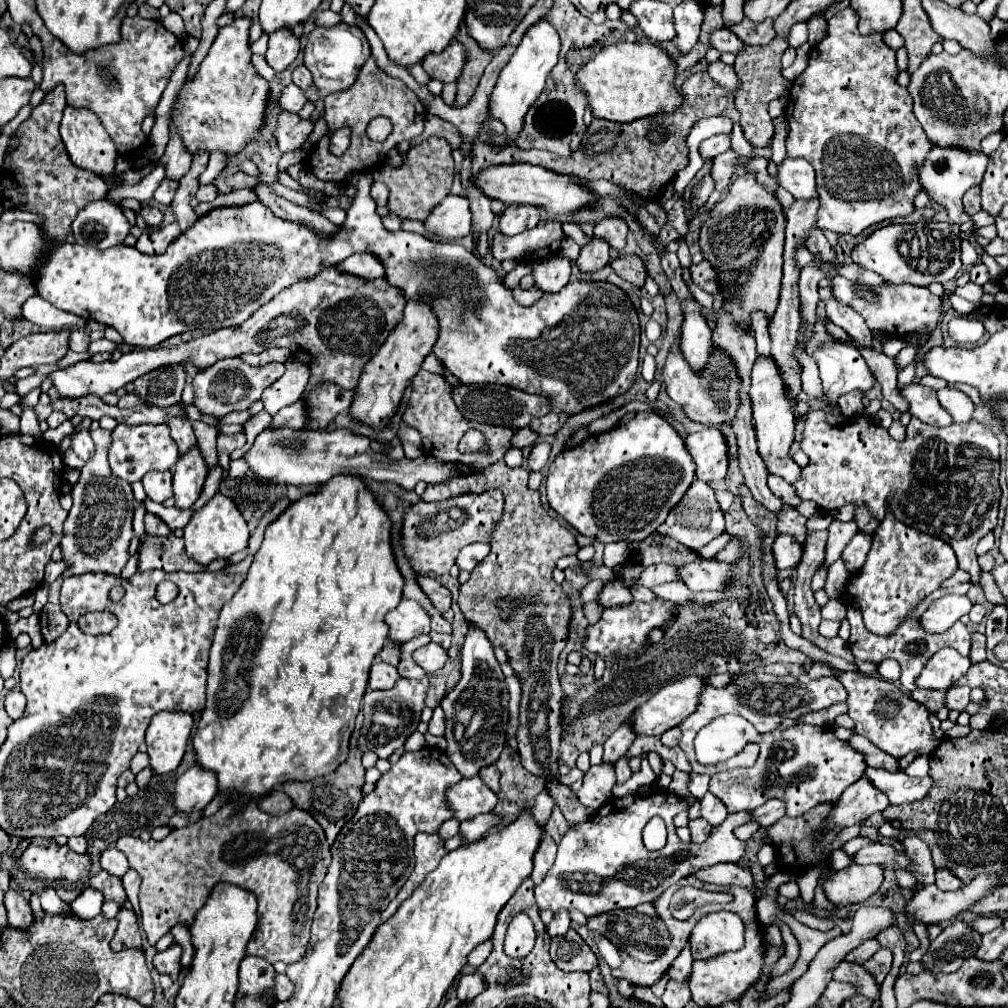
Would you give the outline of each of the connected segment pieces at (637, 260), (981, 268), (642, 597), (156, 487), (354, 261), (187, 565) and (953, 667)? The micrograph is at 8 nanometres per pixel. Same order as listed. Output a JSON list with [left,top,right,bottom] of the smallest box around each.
[[611,255,647,287],[969,263,991,285],[630,586,658,602],[143,471,173,503],[339,253,383,279],[137,533,205,571],[917,647,969,689]]

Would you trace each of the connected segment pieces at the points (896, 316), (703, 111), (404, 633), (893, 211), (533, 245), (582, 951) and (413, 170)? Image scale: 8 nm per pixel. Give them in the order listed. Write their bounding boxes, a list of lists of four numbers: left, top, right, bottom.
[[833,275,943,337],[469,73,740,201],[385,599,431,641],[785,7,931,235],[491,221,563,263],[551,929,597,971],[373,137,453,221]]

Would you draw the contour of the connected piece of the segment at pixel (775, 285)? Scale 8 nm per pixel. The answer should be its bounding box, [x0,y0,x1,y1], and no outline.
[699,173,787,327]

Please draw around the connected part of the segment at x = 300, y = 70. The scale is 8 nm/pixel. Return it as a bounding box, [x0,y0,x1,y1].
[293,65,313,91]

